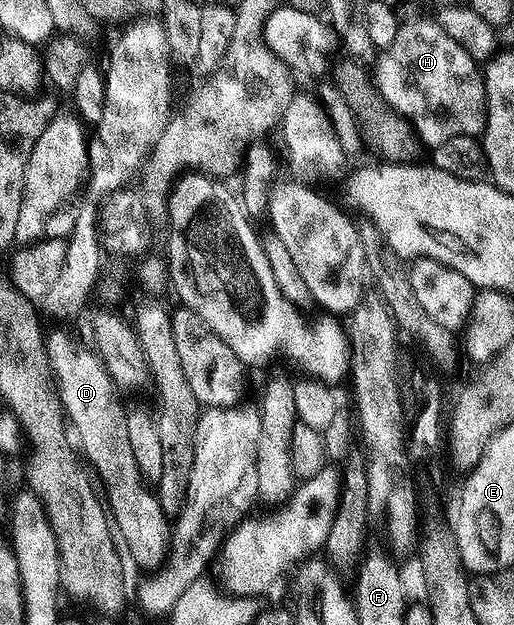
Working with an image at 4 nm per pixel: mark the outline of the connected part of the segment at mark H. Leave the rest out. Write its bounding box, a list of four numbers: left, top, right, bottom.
[372,18,486,148]

